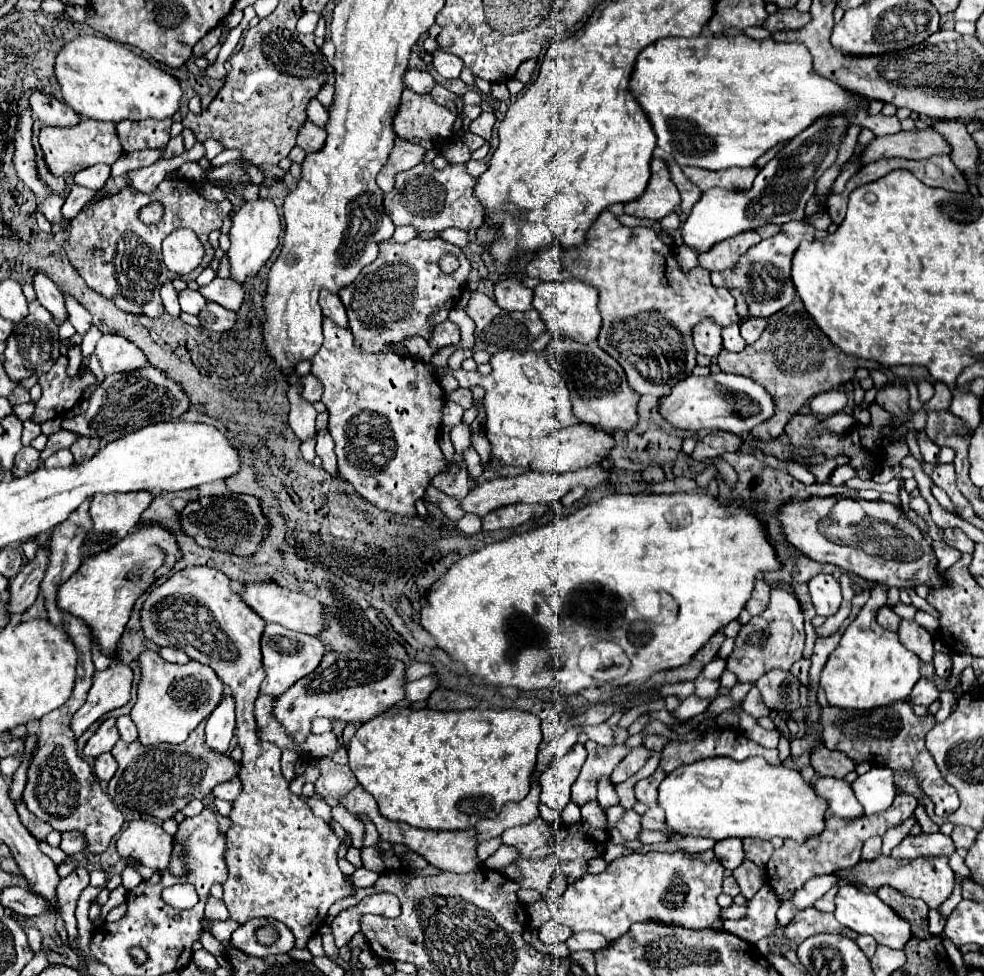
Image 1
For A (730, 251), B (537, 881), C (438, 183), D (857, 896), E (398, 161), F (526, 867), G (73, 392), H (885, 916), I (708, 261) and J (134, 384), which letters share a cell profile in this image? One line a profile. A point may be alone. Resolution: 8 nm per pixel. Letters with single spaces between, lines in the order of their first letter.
A I
B F
C
D H
E
G
J

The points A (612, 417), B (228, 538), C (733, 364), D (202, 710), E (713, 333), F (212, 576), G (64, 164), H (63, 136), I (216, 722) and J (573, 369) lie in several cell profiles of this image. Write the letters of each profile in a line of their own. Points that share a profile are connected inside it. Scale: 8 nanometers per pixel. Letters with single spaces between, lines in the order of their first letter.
A J
B
C
D
E
F
G H
I

